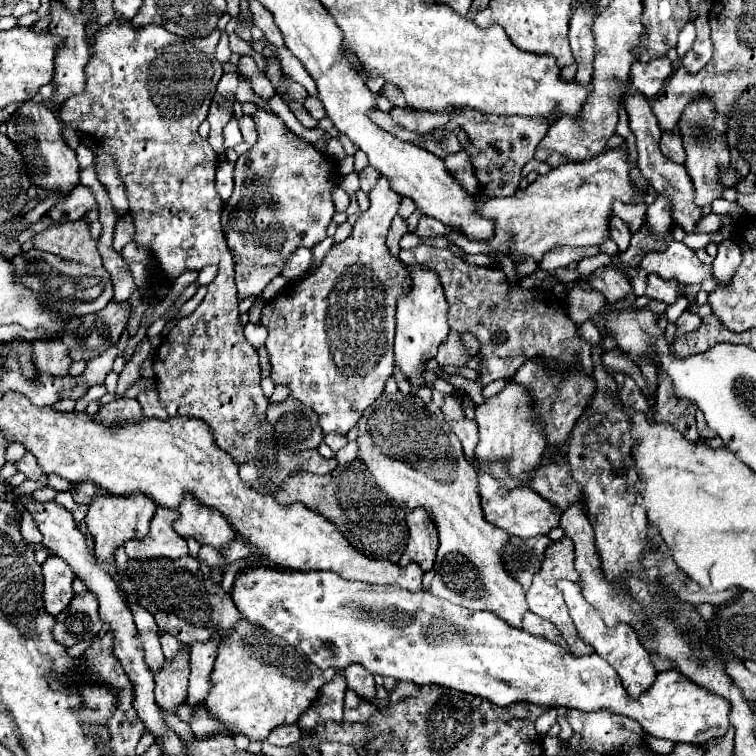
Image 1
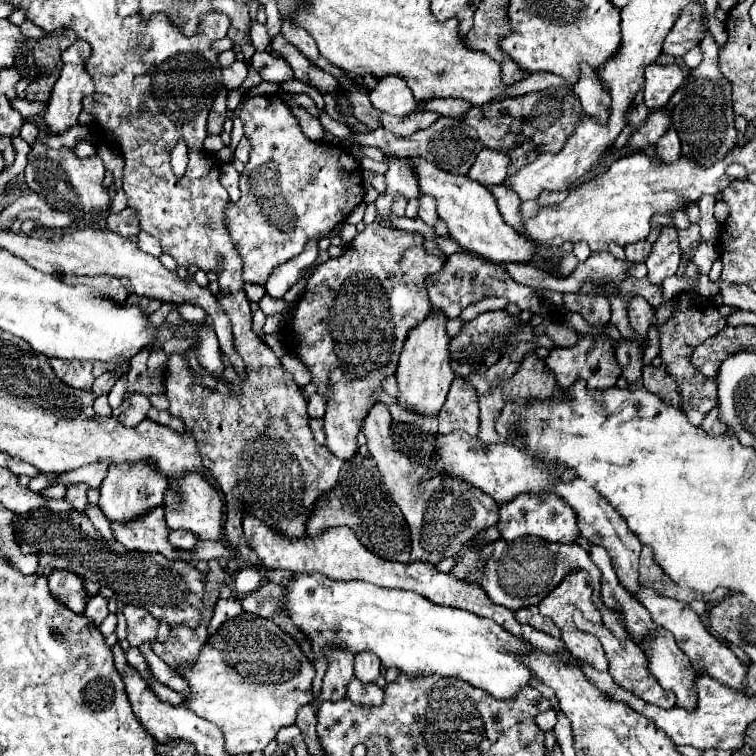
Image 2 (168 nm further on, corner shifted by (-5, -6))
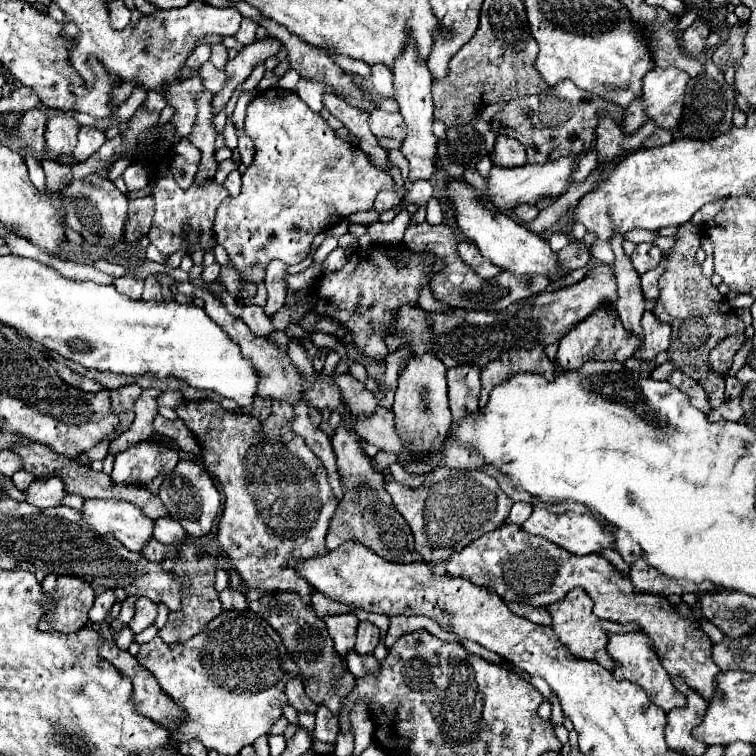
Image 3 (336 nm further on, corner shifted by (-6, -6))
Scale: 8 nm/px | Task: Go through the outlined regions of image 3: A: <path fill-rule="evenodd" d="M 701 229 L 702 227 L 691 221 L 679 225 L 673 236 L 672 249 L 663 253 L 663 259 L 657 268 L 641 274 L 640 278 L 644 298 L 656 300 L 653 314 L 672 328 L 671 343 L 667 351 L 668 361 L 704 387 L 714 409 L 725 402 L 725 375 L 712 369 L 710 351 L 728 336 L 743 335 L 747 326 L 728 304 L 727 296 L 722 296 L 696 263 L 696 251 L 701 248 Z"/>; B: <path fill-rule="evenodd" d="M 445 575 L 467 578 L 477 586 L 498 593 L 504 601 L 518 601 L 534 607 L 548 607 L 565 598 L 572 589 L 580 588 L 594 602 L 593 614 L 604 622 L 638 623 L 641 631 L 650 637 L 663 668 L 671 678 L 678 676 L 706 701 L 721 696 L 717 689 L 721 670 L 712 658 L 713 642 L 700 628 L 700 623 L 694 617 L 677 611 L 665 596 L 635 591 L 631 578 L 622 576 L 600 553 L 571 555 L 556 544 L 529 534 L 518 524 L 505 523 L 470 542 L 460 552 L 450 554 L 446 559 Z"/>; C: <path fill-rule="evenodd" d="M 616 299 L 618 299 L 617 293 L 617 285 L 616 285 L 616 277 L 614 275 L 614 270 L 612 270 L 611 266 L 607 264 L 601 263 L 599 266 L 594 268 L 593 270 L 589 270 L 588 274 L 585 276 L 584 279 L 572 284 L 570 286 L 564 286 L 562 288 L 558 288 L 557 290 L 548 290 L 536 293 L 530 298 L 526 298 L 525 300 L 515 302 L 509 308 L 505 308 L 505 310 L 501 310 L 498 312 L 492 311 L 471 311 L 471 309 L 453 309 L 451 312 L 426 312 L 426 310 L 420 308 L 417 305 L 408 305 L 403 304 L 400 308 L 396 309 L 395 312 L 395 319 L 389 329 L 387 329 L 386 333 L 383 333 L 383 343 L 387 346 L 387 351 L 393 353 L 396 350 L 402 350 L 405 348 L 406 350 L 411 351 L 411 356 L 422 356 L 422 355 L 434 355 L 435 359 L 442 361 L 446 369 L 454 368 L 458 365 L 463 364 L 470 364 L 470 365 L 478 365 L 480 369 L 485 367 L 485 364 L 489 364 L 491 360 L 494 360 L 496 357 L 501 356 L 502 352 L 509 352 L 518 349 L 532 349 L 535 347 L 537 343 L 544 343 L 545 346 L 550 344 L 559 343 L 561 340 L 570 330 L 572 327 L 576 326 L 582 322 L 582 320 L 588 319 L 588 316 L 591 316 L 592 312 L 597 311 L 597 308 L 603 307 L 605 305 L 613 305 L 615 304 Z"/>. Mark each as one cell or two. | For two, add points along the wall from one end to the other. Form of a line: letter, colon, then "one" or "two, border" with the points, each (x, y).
A: two, border (664, 258), (662, 273), (657, 281), (657, 299)
B: one
C: one

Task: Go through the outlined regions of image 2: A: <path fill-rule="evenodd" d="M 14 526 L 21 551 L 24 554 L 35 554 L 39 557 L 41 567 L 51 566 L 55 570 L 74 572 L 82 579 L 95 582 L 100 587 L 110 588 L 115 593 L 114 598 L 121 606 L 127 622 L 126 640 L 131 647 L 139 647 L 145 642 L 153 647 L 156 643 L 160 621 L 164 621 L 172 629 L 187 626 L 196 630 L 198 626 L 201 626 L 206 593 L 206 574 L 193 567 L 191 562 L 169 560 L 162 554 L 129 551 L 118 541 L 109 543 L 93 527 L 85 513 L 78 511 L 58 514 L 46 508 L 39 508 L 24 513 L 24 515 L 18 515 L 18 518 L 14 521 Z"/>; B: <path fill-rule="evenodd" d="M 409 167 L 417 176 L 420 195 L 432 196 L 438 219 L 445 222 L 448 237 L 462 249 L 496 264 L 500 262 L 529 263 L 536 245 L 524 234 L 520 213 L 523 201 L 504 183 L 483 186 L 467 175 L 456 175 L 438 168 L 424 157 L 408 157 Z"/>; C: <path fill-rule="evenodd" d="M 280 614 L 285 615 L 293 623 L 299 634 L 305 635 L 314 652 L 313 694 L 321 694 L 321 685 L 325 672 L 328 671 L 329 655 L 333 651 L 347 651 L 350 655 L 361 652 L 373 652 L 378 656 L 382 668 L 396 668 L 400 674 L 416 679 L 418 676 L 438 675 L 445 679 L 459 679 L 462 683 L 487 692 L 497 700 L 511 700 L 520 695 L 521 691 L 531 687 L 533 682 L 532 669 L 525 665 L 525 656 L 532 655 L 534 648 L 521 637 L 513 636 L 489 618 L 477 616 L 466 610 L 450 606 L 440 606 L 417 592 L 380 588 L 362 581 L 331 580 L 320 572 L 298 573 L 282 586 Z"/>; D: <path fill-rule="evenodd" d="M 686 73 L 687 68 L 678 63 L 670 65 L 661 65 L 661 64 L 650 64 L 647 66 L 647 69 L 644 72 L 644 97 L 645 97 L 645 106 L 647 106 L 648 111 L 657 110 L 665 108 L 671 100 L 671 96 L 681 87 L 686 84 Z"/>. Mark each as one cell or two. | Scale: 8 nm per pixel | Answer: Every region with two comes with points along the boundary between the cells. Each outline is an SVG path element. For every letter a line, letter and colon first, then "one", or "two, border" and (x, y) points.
A: two, border (121, 606), (132, 604), (143, 607), (159, 621)
B: two, border (487, 186), (496, 200), (496, 206), (501, 217), (517, 232), (522, 234)
C: one
D: one

